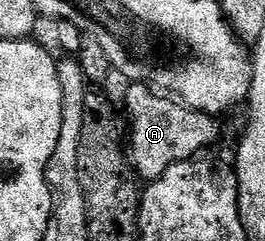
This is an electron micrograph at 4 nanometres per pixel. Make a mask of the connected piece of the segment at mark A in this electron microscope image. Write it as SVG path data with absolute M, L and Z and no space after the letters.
M135 82L129 88L125 110L128 115L128 150L135 171L143 179L146 177L147 183L164 176L172 164L197 159L201 150L208 149L217 140L217 117L192 110L142 82Z

